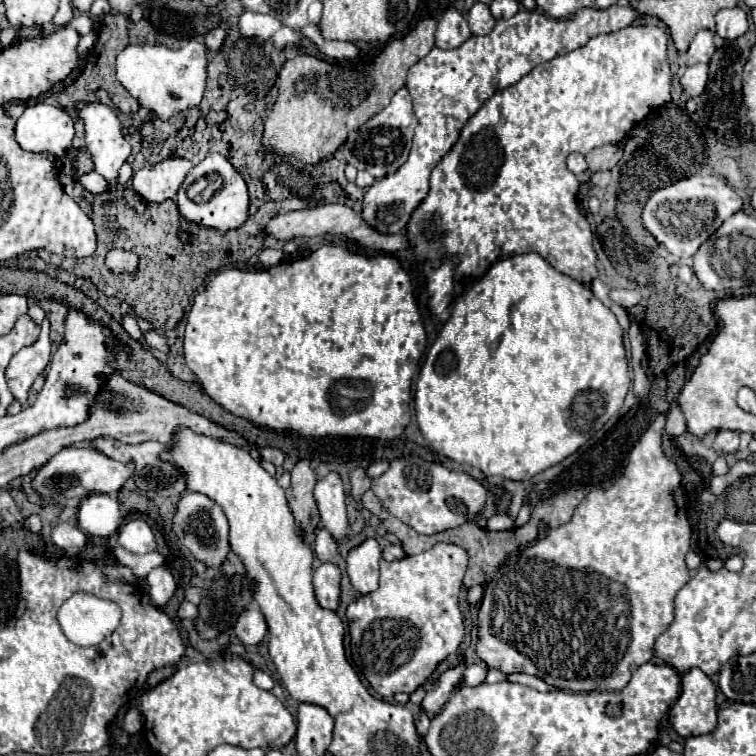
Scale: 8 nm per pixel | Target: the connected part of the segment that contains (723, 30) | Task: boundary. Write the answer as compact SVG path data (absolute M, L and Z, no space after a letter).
M733 7L733 9L721 9L715 15L717 27L715 31L727 39L727 41L735 41L737 37L745 35L749 29L749 21L747 21L747 13L741 7Z

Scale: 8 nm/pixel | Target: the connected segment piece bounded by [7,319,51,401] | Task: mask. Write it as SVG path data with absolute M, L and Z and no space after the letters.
M45 319L41 325L39 339L31 347L21 349L7 367L7 379L9 379L9 387L11 387L11 393L15 395L15 399L25 401L29 397L29 389L31 389L35 377L41 371L45 371L45 367L49 363L49 355L51 355L49 349L51 349L49 319Z

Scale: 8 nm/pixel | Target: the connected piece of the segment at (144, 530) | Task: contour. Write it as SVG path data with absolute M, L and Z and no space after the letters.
M131 519L127 521L121 529L119 529L119 535L117 535L117 543L121 547L125 547L127 551L131 553L149 553L149 551L155 551L157 545L155 545L155 535L151 531L151 527L143 521L143 519Z

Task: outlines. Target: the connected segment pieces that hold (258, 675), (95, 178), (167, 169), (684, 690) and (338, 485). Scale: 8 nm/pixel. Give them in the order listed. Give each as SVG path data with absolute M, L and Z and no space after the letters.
M257 669L255 671L255 675L253 675L253 681L255 681L255 685L257 687L261 687L261 689L273 689L275 687L275 681L265 673L265 671L261 671L261 669Z
M95 171L83 175L79 183L85 188L85 191L93 194L103 193L108 188L107 181Z
M171 157L155 167L137 171L131 179L131 187L145 203L159 205L167 199L175 199L177 189L181 187L191 167L193 165L187 159Z
M699 669L681 677L681 693L669 711L669 721L681 739L707 735L717 725L715 685Z
M329 473L315 485L315 501L321 513L319 527L327 529L335 541L347 535L347 513L345 513L345 491L337 473Z

